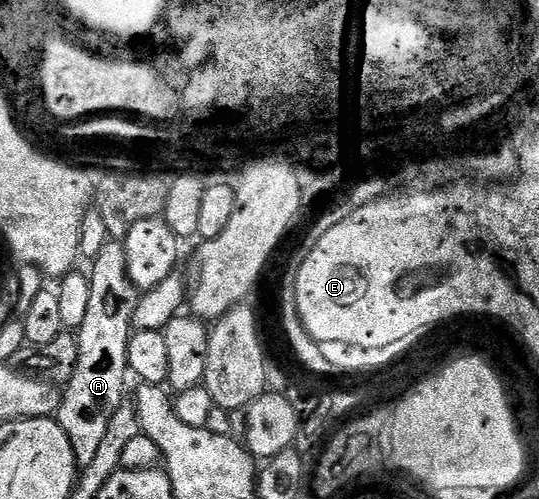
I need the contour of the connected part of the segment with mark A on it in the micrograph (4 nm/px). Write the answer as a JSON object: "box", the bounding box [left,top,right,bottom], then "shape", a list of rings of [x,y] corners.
{"box":[57,242,140,469],"shape":[[[107,242],[97,254],[93,263],[89,279],[91,289],[89,290],[89,308],[86,311],[84,324],[77,329],[79,337],[79,361],[73,370],[73,378],[62,389],[59,401],[57,419],[69,442],[73,446],[75,463],[80,469],[89,466],[97,455],[97,450],[109,427],[109,418],[113,418],[115,411],[125,402],[123,387],[129,381],[129,369],[127,367],[127,347],[131,341],[133,325],[131,319],[135,313],[135,307],[139,305],[140,289],[135,287],[127,273],[127,259],[122,243]]]}

